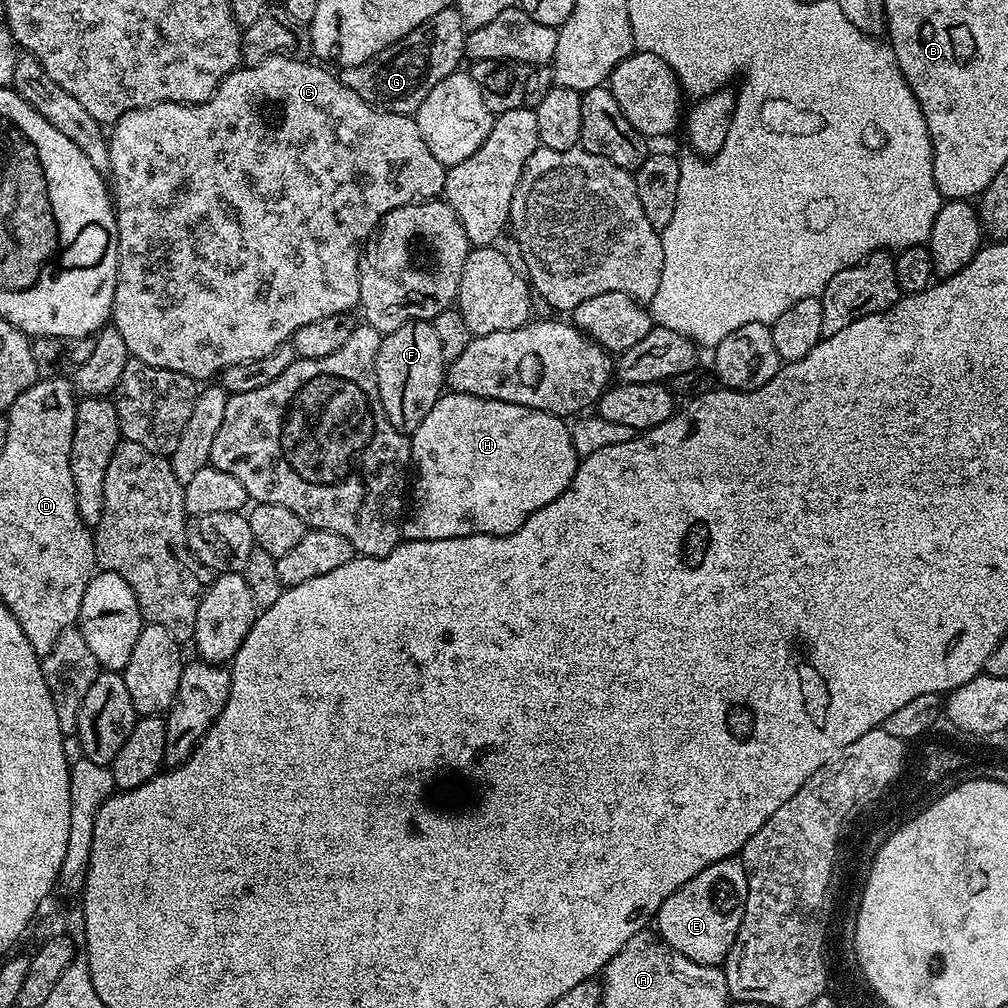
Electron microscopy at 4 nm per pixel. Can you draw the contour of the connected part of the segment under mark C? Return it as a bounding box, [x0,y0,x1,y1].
[110,54,446,382]

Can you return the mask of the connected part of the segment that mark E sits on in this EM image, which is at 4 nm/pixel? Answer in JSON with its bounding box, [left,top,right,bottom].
[654,855,748,965]

